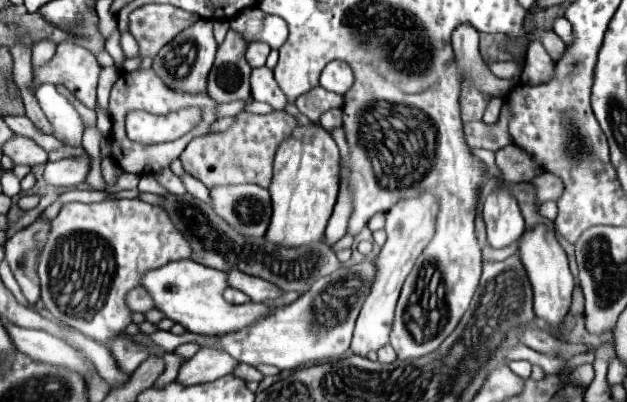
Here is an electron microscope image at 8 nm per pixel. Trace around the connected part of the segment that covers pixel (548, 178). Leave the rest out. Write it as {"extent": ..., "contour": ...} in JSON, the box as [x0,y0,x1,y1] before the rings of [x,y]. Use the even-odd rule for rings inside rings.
{"extent":[532,172,564,204],"contour":[[[550,172],[540,174],[536,180],[532,180],[532,184],[538,190],[538,204],[542,204],[544,200],[558,200],[564,192],[562,180]]]}

